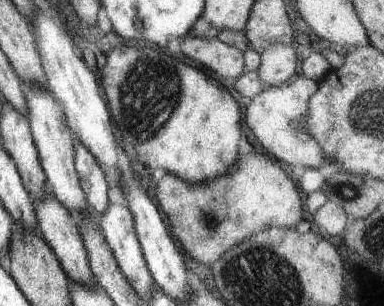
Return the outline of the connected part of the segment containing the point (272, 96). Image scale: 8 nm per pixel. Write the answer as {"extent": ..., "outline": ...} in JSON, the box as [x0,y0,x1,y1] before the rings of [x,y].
{"extent":[245,75,329,168],"outline":[[[296,75],[290,79],[287,83],[283,83],[274,87],[265,87],[261,92],[258,92],[255,96],[250,98],[251,102],[245,108],[245,122],[249,127],[249,130],[253,132],[255,138],[257,138],[259,144],[270,152],[281,162],[290,164],[291,166],[303,166],[318,168],[323,162],[329,160],[324,156],[319,145],[315,140],[311,138],[304,130],[299,126],[293,126],[292,123],[299,123],[303,120],[306,111],[308,110],[309,97],[315,92],[317,82],[313,79],[304,77],[303,75]]]}

